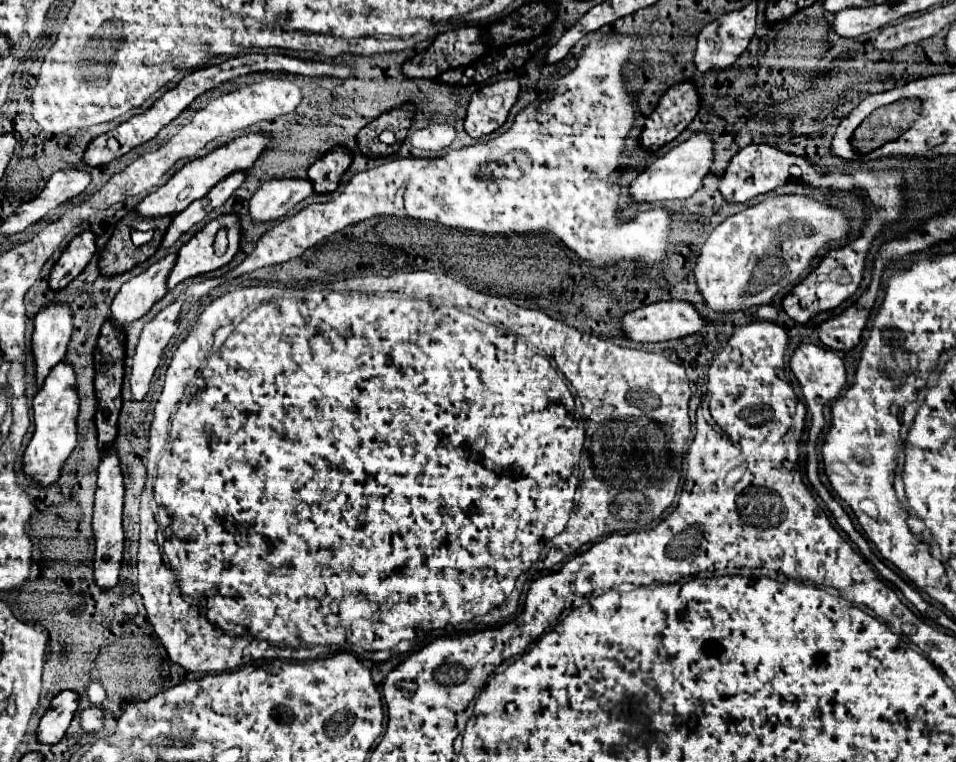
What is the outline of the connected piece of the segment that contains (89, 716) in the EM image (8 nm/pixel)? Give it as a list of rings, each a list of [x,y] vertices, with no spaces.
[[[85,708],[79,712],[79,724],[85,732],[99,732],[105,724],[105,714],[99,708]]]

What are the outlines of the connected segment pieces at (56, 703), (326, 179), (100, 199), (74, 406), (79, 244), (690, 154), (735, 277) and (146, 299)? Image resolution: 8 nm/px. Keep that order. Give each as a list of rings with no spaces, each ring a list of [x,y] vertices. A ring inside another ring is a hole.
[[[63,690],[51,700],[51,708],[45,712],[45,716],[41,718],[41,724],[37,728],[39,742],[55,744],[63,738],[75,710],[77,710],[77,702],[79,702],[79,694],[73,690]]]
[[[335,146],[325,156],[321,156],[309,168],[309,180],[313,182],[315,192],[333,192],[351,160],[353,152],[349,152],[345,146]]]
[[[265,78],[263,82],[245,86],[241,90],[233,90],[229,94],[223,94],[215,100],[211,100],[205,108],[197,110],[193,120],[189,124],[185,124],[169,142],[165,142],[163,146],[139,156],[137,160],[133,160],[129,164],[127,170],[123,170],[123,176],[117,176],[117,180],[105,184],[101,188],[101,192],[97,192],[91,202],[97,208],[107,208],[113,202],[119,202],[127,196],[135,196],[141,192],[149,192],[155,186],[161,184],[161,178],[165,172],[169,172],[169,168],[173,168],[181,158],[189,158],[189,156],[197,156],[199,150],[203,150],[211,140],[215,140],[221,134],[227,132],[235,132],[235,130],[243,130],[251,124],[263,122],[263,120],[273,120],[275,116],[281,114],[289,114],[297,108],[297,104],[301,102],[301,90],[299,86],[295,86],[291,80],[281,80],[281,78]],[[117,188],[119,194],[113,194],[113,190]]]
[[[65,360],[59,362],[55,368],[51,368],[51,372],[49,372],[47,380],[43,382],[41,390],[35,394],[35,398],[33,398],[33,416],[35,416],[35,432],[33,432],[33,438],[31,438],[31,442],[29,442],[29,446],[23,454],[23,468],[29,476],[33,476],[39,482],[39,486],[49,486],[59,478],[59,472],[61,472],[65,460],[69,458],[69,454],[77,446],[75,418],[79,416],[79,396],[75,392],[75,370]]]
[[[93,230],[77,234],[63,250],[61,258],[55,262],[49,276],[49,286],[53,290],[65,288],[91,262],[95,248],[97,248],[97,234]]]
[[[693,132],[685,142],[671,148],[665,156],[649,164],[631,184],[629,196],[635,202],[663,202],[663,200],[683,200],[697,192],[703,178],[709,174],[713,164],[713,136],[709,132]]]
[[[783,194],[767,198],[755,206],[747,206],[735,216],[729,216],[721,222],[703,244],[697,266],[693,270],[699,290],[705,302],[713,310],[731,312],[731,310],[747,310],[749,306],[769,304],[777,292],[783,292],[789,286],[795,286],[807,270],[813,266],[813,260],[827,250],[827,244],[843,244],[845,236],[851,232],[851,220],[843,214],[841,208],[831,206],[827,200],[799,194]]]
[[[175,252],[167,254],[147,270],[143,270],[139,276],[131,278],[121,286],[117,292],[113,304],[111,304],[111,320],[125,328],[129,322],[145,316],[151,306],[161,300],[167,292],[167,276],[175,262]]]

